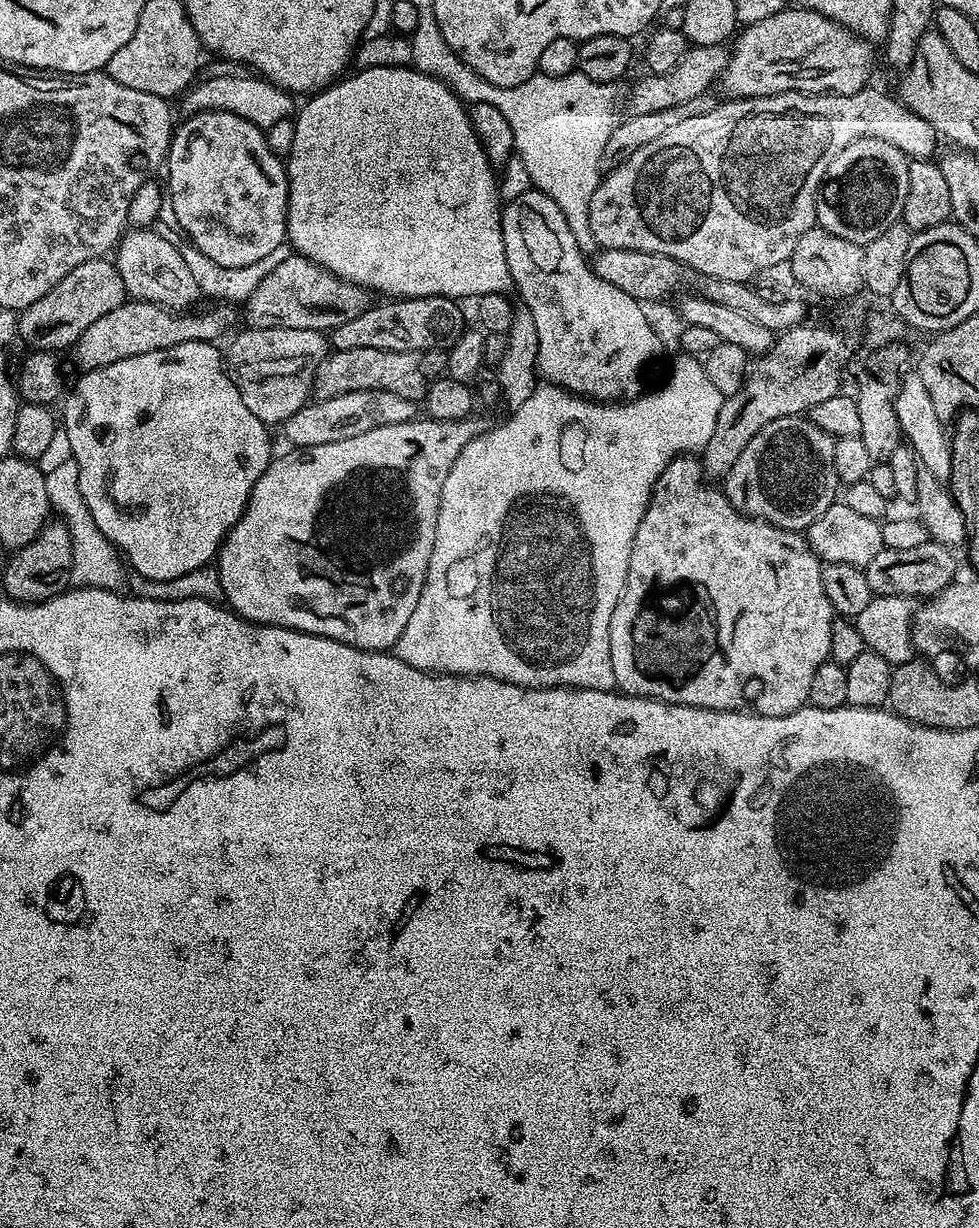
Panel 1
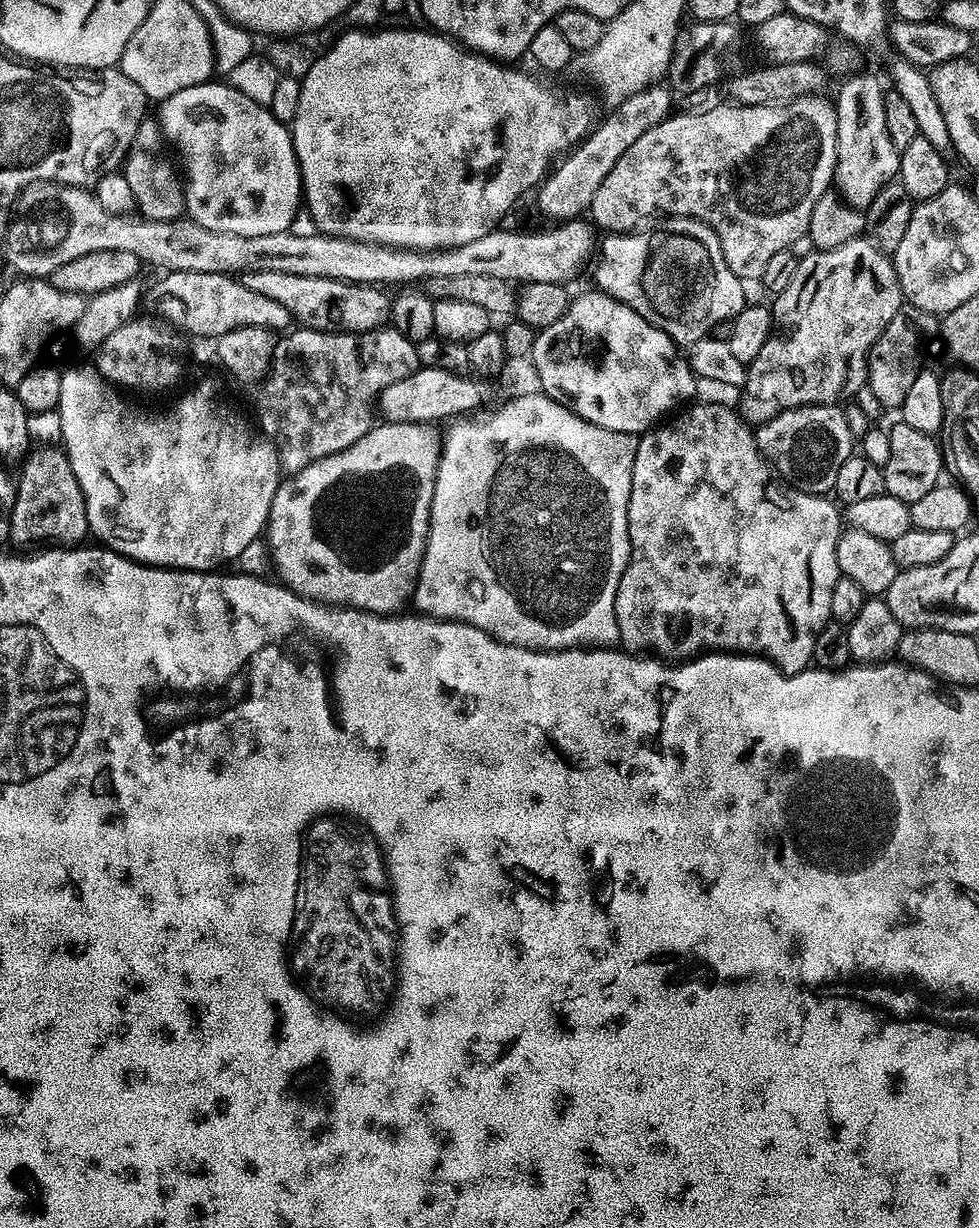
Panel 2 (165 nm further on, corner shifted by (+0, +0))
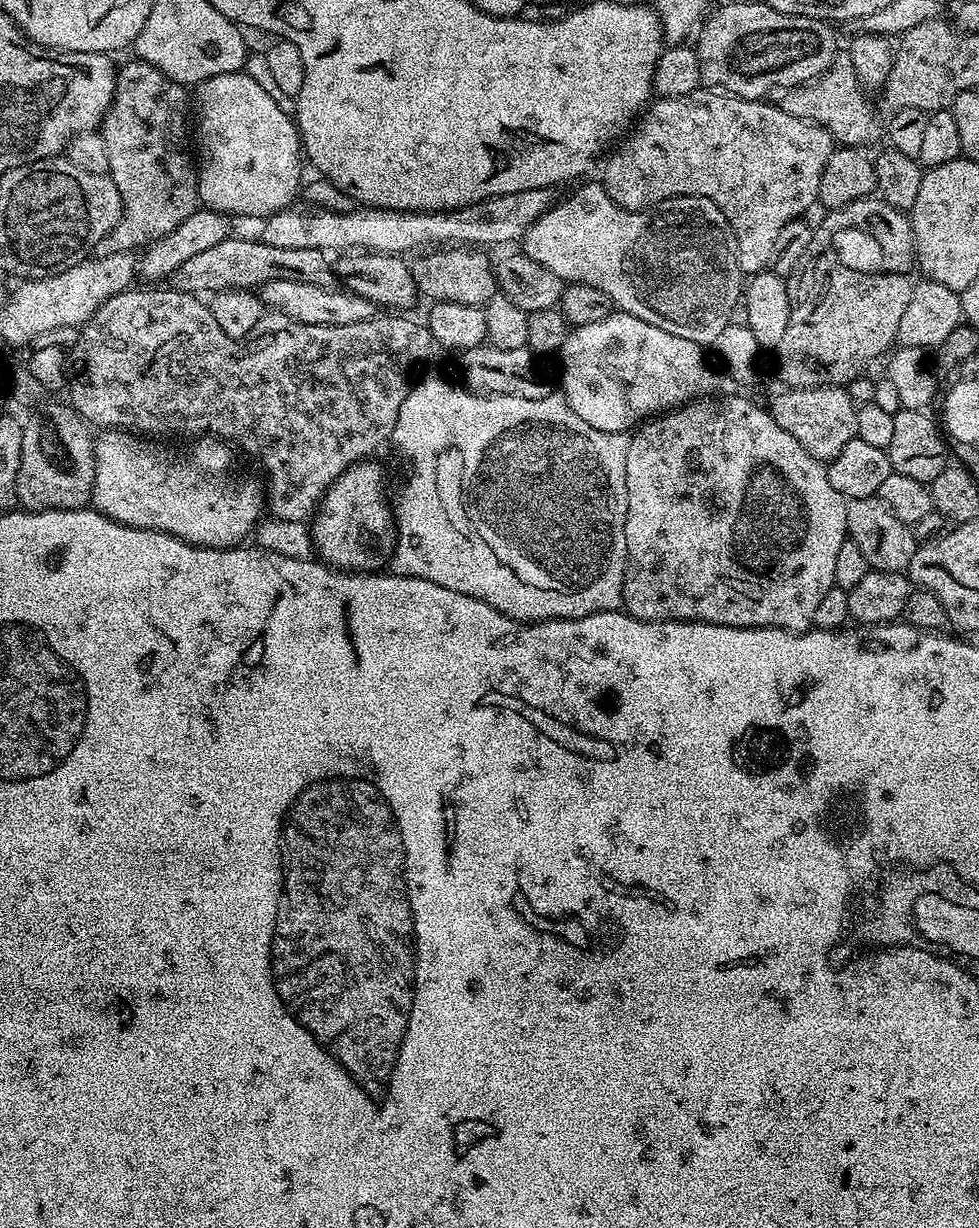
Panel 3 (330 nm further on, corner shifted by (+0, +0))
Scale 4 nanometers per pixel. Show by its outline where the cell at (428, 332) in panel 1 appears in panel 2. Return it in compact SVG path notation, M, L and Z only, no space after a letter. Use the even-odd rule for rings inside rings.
M246 273L242 276L247 288L258 294L266 294L266 298L274 298L282 306L286 306L289 317L297 325L305 328L313 328L319 332L370 332L375 328L385 327L389 323L392 314L392 300L376 286L367 283L349 283L346 280L333 280L330 277L299 276L286 273Z

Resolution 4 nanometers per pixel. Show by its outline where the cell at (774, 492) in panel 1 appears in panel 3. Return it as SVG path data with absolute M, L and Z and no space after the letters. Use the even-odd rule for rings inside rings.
M838 384L814 386L813 388L785 387L770 403L770 411L774 422L786 430L786 434L794 434L798 442L815 460L827 462L832 460L846 442L857 439L856 413L858 405L850 398L847 387Z

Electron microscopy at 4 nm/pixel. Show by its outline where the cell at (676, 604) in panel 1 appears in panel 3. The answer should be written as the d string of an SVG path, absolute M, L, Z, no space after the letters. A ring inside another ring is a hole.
M743 394L735 396L715 395L711 398L693 400L690 404L682 404L679 408L674 408L670 412L663 413L647 422L639 425L631 433L624 450L624 479L626 480L626 490L628 491L628 505L626 506L626 554L628 555L628 565L624 568L624 603L623 611L629 616L639 620L694 620L698 624L717 624L718 626L734 626L735 628L785 628L787 632L807 632L814 625L814 610L818 610L818 602L836 583L834 578L834 565L838 559L838 549L842 547L842 542L849 539L848 519L846 510L848 500L834 486L830 486L828 469L821 461L815 460L810 453L794 438L794 434L786 434L778 422L774 422L771 411L767 407L759 408L752 400L747 400Z

